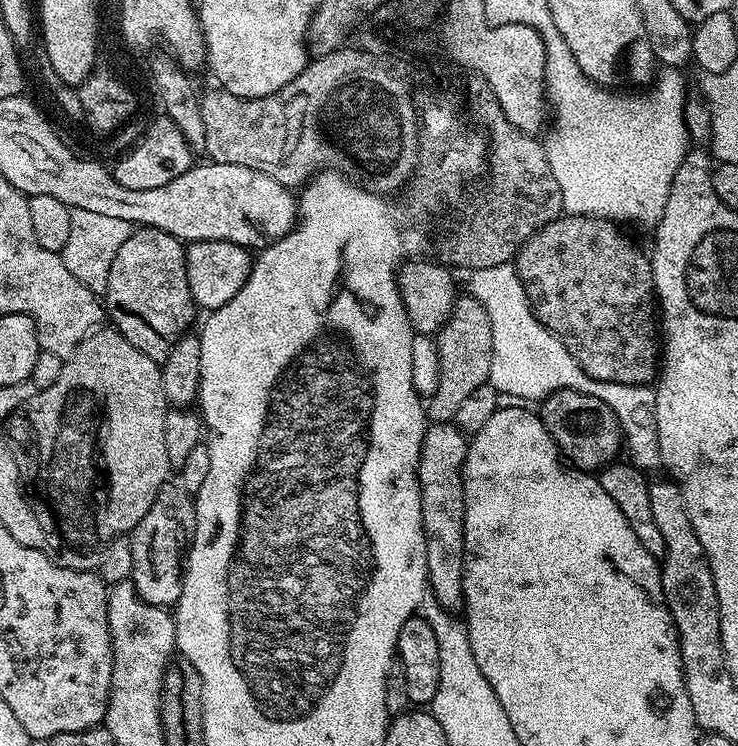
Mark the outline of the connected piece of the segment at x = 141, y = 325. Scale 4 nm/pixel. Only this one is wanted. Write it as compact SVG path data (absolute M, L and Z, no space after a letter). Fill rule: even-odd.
M137 227L122 242L110 266L110 278L102 294L111 327L123 334L130 346L138 346L142 354L163 362L181 336L189 331L198 305L190 294L186 274L185 241L157 228Z

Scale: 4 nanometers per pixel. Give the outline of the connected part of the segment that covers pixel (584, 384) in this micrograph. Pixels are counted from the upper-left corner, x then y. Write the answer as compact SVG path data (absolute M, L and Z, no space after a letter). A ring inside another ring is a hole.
M515 263L502 266L486 266L472 272L470 294L486 306L490 317L490 330L494 334L494 358L490 362L488 383L505 397L517 396L517 401L536 400L543 402L551 392L578 390L587 396L598 398L614 410L620 423L623 443L632 451L631 463L641 470L661 467L660 447L656 433L656 390L646 384L623 384L595 380L570 354L570 350L537 318L516 273Z

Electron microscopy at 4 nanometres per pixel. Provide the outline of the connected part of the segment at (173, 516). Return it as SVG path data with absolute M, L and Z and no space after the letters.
M175 483L165 484L150 506L146 518L142 518L142 522L138 522L138 526L130 533L132 549L134 550L134 570L131 581L143 600L159 608L167 609L171 609L180 601L186 553L191 545L194 529L196 529L196 505L193 497Z

